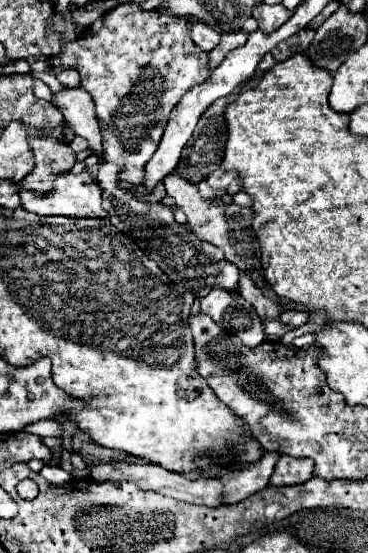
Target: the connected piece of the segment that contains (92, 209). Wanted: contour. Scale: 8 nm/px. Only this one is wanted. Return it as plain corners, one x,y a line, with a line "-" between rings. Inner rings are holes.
84,170
82,174
60,174
56,178
56,188
48,196
36,196
24,188
20,188
22,208
40,216
70,216
70,218
108,218
106,210
102,208
102,188
98,186
96,178

